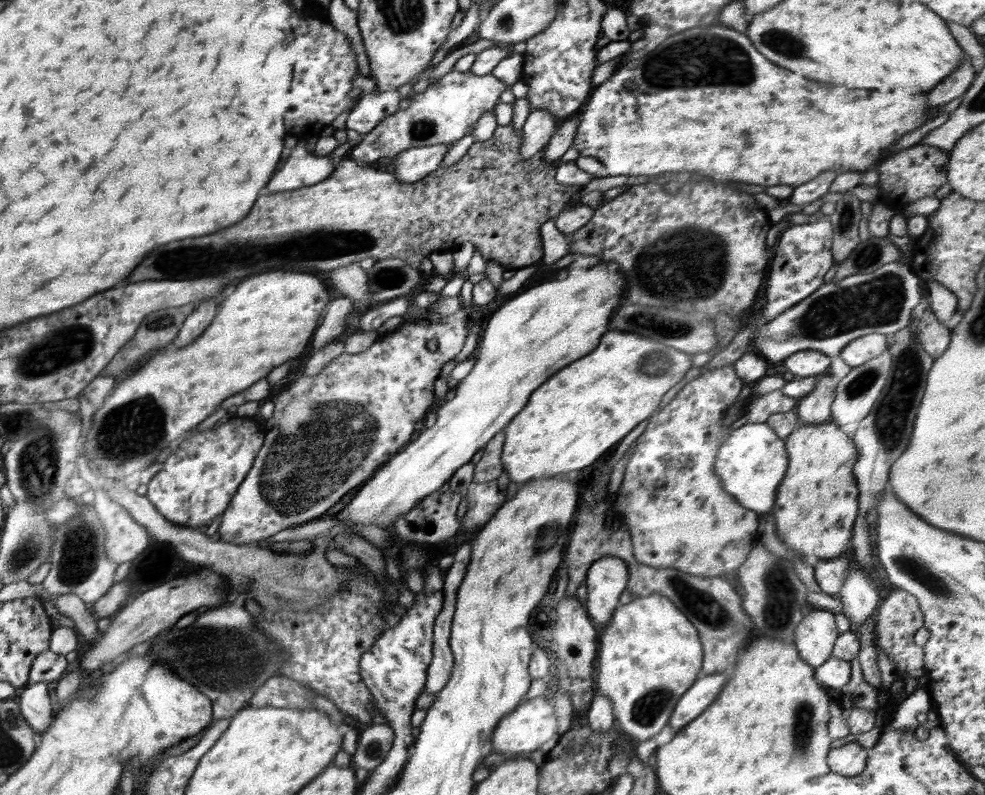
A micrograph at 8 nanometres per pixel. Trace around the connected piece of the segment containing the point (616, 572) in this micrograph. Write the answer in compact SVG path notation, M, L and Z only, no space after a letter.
M617 557L597 559L588 570L586 609L596 626L606 626L620 605L618 600L628 584L626 564Z

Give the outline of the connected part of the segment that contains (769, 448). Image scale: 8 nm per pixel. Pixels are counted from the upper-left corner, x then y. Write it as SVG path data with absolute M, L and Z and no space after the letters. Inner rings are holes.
M744 424L722 442L715 457L714 472L718 474L722 489L748 510L759 514L772 513L776 488L788 468L785 440L780 439L770 426Z

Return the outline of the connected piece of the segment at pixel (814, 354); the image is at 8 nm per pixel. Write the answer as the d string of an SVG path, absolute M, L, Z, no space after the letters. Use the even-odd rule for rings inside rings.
M801 350L783 360L788 374L797 377L811 377L822 374L830 367L832 357L819 350Z

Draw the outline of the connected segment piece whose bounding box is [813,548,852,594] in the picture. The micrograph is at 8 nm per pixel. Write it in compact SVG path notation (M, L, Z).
M846 548L844 553L841 558L832 561L813 562L815 578L822 592L836 594L842 589L846 571L852 562L851 550Z

